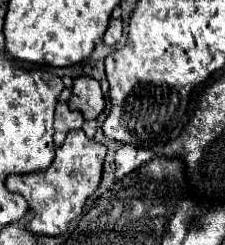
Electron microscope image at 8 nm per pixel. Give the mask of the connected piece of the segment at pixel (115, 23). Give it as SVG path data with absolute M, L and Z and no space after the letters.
M112 18L109 24L109 28L107 31L107 36L109 36L110 33L110 43L105 42L106 45L113 45L115 44L118 40L119 37L122 35L123 31L123 22L121 19L114 19Z

